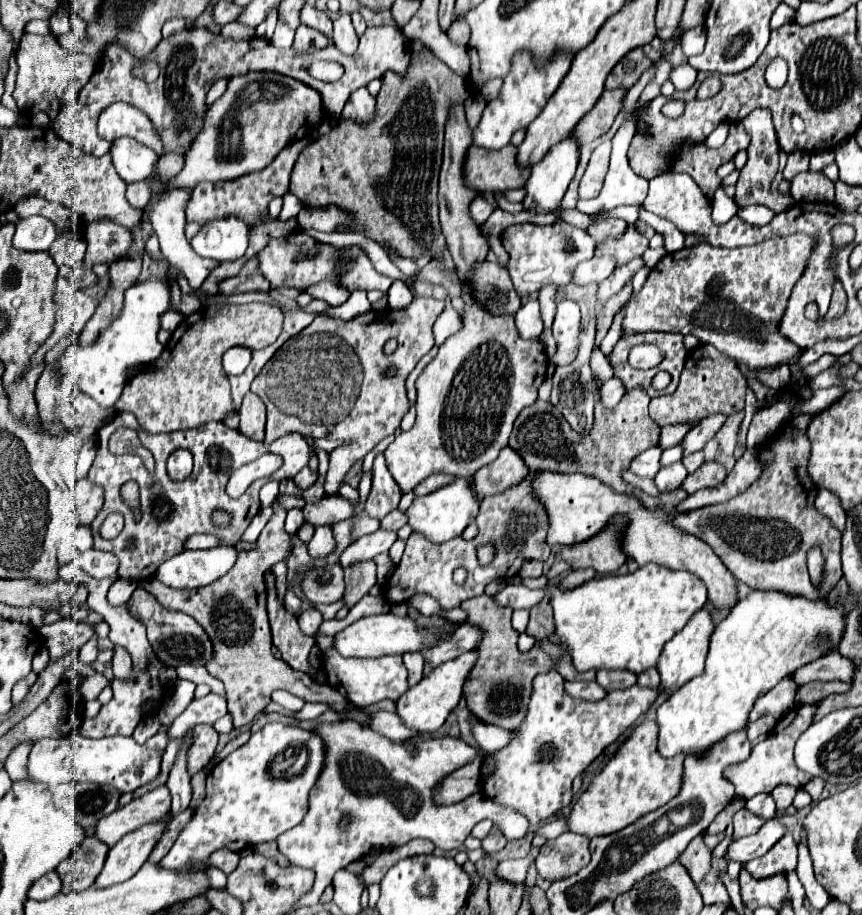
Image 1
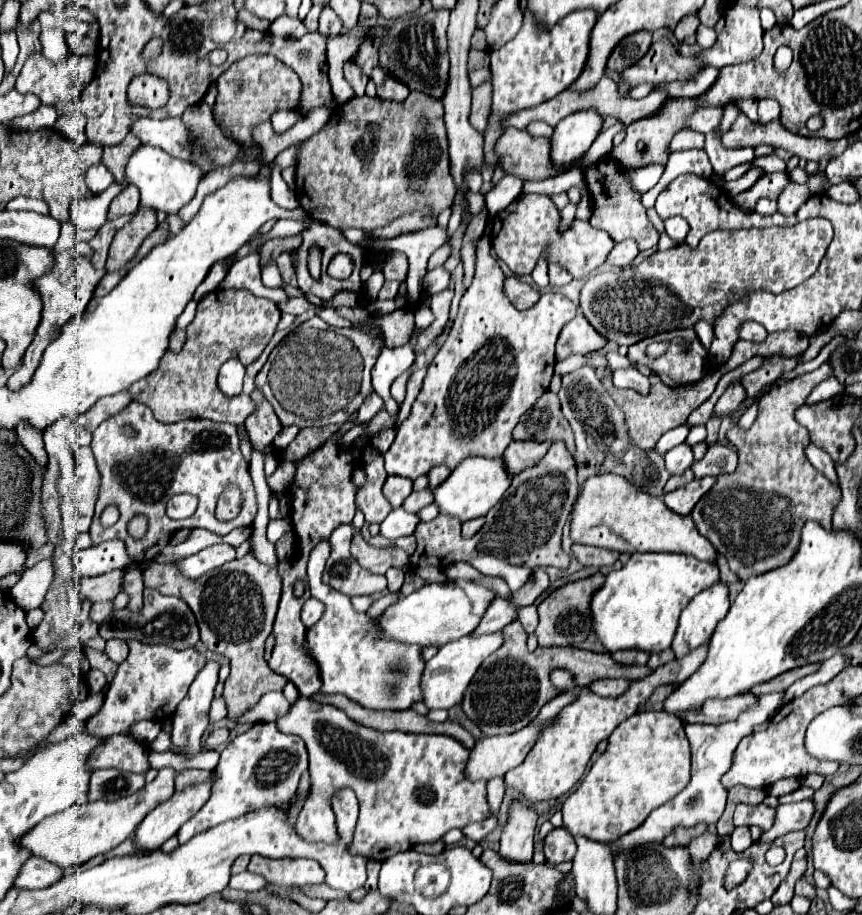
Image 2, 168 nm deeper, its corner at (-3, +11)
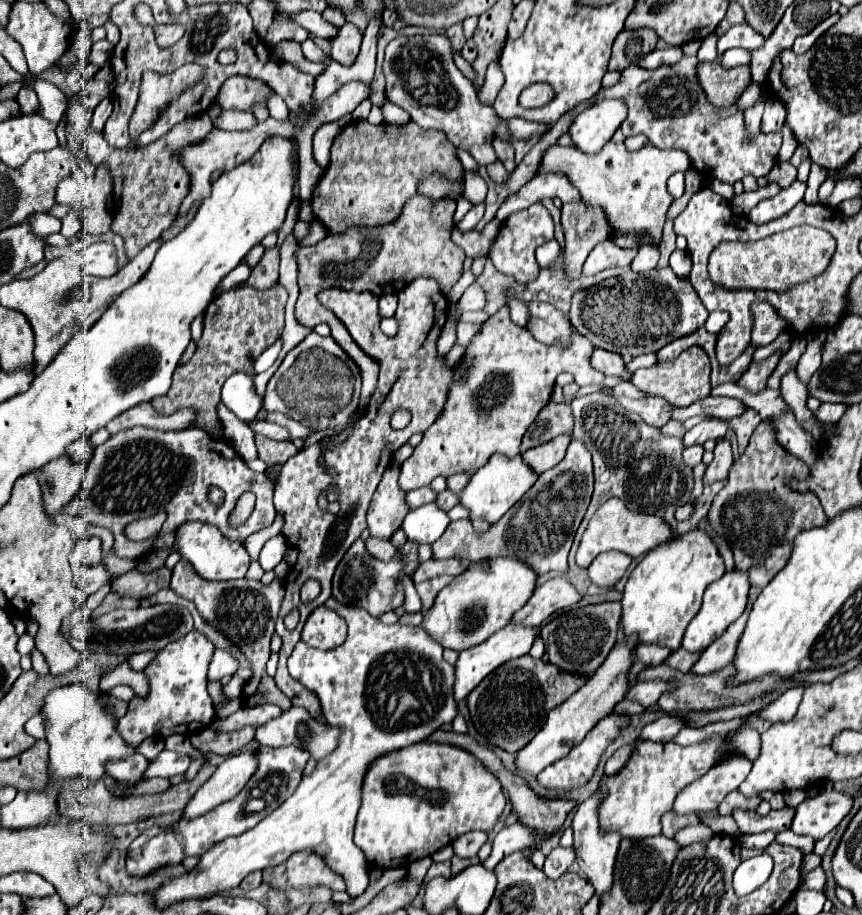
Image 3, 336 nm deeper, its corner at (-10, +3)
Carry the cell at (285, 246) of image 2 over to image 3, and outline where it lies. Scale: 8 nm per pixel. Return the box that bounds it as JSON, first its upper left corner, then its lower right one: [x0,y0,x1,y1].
[295,196,464,410]

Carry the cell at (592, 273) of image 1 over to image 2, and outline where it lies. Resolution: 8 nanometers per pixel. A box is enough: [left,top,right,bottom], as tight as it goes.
[607,240,639,268]

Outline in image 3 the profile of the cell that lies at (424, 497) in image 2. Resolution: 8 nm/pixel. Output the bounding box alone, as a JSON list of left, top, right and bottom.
[436,490,458,510]

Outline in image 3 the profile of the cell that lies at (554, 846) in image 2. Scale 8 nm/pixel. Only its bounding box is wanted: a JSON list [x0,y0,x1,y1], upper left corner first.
[544,846,576,880]

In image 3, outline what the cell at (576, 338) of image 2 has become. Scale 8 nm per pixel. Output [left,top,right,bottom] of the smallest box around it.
[590,348,630,380]

